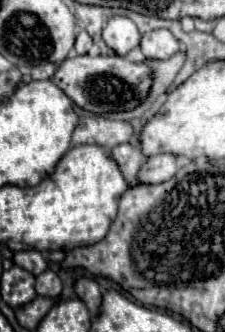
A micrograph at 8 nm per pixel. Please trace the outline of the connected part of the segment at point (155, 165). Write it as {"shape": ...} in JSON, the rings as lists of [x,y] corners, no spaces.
{"shape":[[[156,154],[150,156],[148,162],[142,166],[138,178],[142,184],[160,184],[178,172],[178,156],[174,154]]]}

